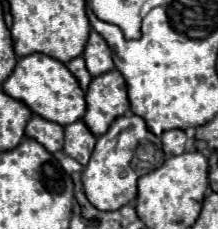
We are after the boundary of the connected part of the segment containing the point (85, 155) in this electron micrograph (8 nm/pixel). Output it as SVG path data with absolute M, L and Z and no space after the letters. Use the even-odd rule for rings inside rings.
M76 121L76 123L66 125L64 133L66 133L64 153L74 157L78 163L86 165L90 161L96 137L90 133L90 129L84 125L84 121Z

